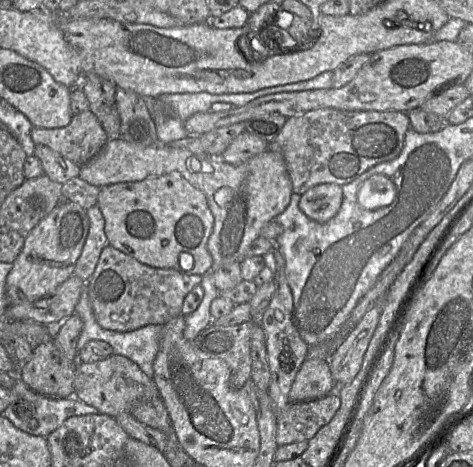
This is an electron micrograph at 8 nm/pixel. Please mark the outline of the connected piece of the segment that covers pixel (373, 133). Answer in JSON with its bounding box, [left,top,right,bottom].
[270,108,410,194]

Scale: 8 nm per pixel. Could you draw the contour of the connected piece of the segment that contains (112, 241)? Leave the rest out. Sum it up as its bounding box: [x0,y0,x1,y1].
[97,174,214,275]

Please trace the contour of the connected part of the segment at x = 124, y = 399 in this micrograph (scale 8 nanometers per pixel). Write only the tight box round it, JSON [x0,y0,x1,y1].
[73,354,161,418]

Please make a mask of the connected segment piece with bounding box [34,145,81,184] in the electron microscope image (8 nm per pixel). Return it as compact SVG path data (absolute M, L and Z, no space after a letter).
M35 146L34 155L40 159L44 174L54 182L64 184L73 177L79 177L79 165L47 146Z

